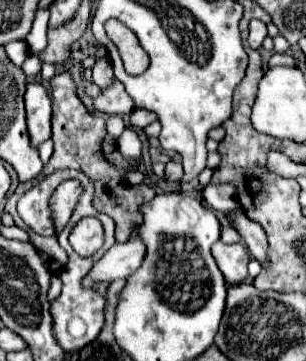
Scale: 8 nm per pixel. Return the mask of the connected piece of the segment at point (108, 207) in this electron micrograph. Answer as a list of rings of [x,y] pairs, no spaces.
[[[70,71],[58,73],[58,77],[52,77],[50,81],[52,91],[52,141],[54,141],[54,153],[46,165],[48,171],[54,169],[80,169],[84,171],[94,183],[96,183],[96,195],[94,195],[94,207],[100,213],[106,213],[116,223],[116,241],[128,241],[132,227],[140,223],[138,205],[152,199],[156,195],[154,187],[150,185],[130,185],[126,181],[126,173],[134,167],[138,167],[136,161],[126,159],[116,139],[106,131],[106,125],[96,125],[96,117],[86,109],[82,99],[76,95],[76,83],[72,79]]]

